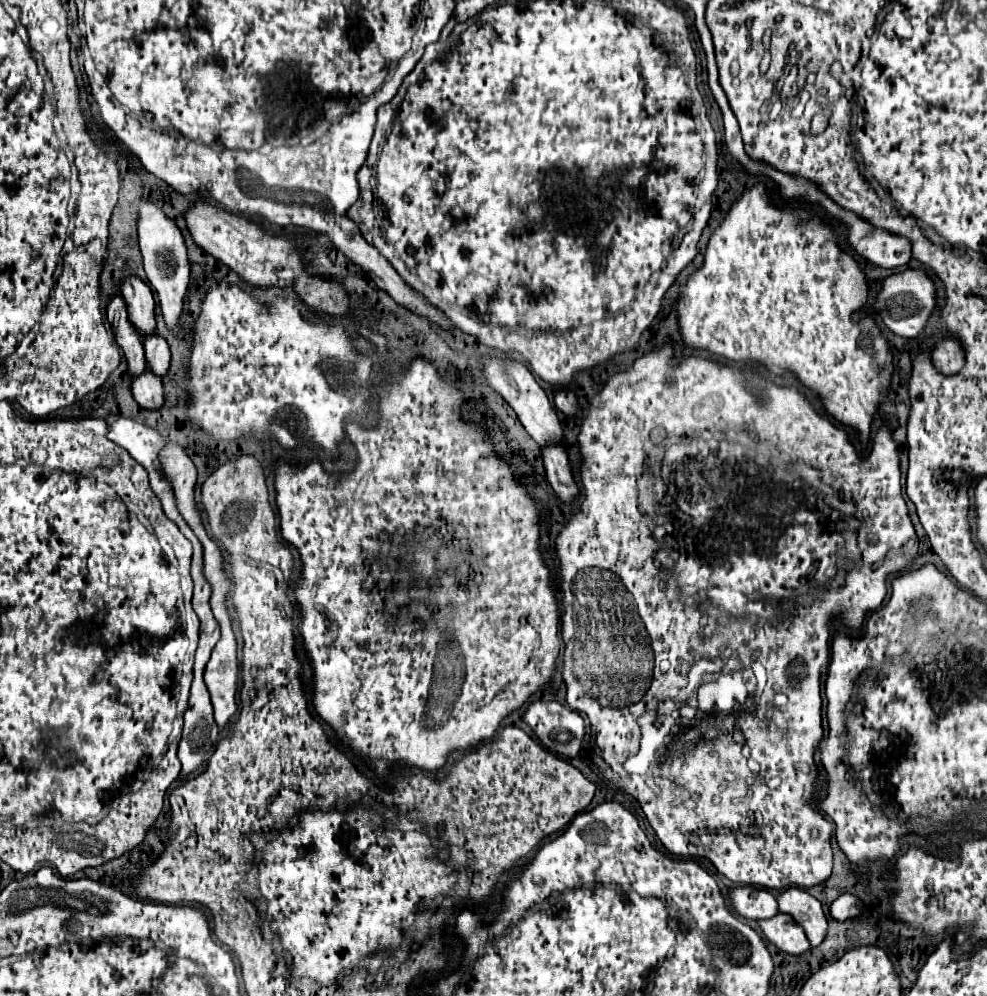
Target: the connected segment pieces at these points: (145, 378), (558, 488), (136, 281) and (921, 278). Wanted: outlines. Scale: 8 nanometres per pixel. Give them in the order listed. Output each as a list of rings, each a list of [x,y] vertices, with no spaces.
[[[149,369],[145,373],[141,373],[139,377],[133,377],[131,391],[133,391],[133,399],[139,403],[139,407],[143,407],[147,411],[157,411],[165,403],[161,379],[157,375],[153,375]]]
[[[551,445],[549,449],[543,449],[543,461],[547,481],[551,483],[553,491],[565,505],[571,505],[579,495],[579,487],[575,485],[565,449],[561,449],[561,445]]]
[[[125,277],[121,283],[121,295],[135,331],[141,337],[155,333],[155,301],[149,285],[145,285],[139,277]]]
[[[907,269],[903,273],[889,275],[883,281],[883,289],[879,291],[873,311],[883,317],[883,323],[887,329],[891,329],[899,337],[917,337],[923,333],[929,317],[933,315],[937,305],[937,289],[933,279],[923,269]]]

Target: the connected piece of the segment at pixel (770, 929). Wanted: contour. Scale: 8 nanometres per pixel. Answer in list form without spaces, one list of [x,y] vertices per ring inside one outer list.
[[[779,913],[773,919],[759,921],[759,925],[761,925],[761,931],[767,937],[767,941],[777,945],[783,953],[803,955],[811,949],[809,939],[805,937],[805,931],[787,913],[785,915]]]

